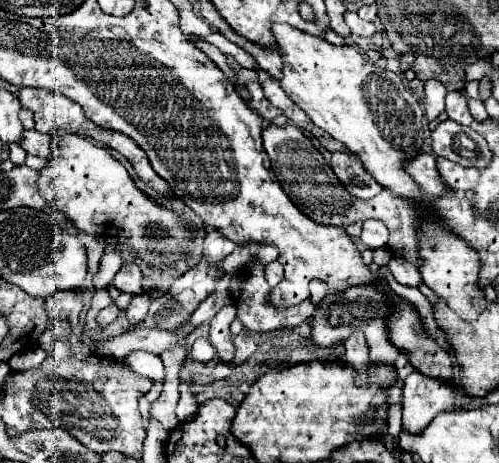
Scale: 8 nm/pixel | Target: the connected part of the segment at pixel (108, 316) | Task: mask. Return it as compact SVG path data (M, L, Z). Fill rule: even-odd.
M110 305L110 307L102 309L102 311L96 315L96 323L98 323L100 327L106 327L106 325L110 325L116 317L118 317L118 307L116 307L116 305Z

